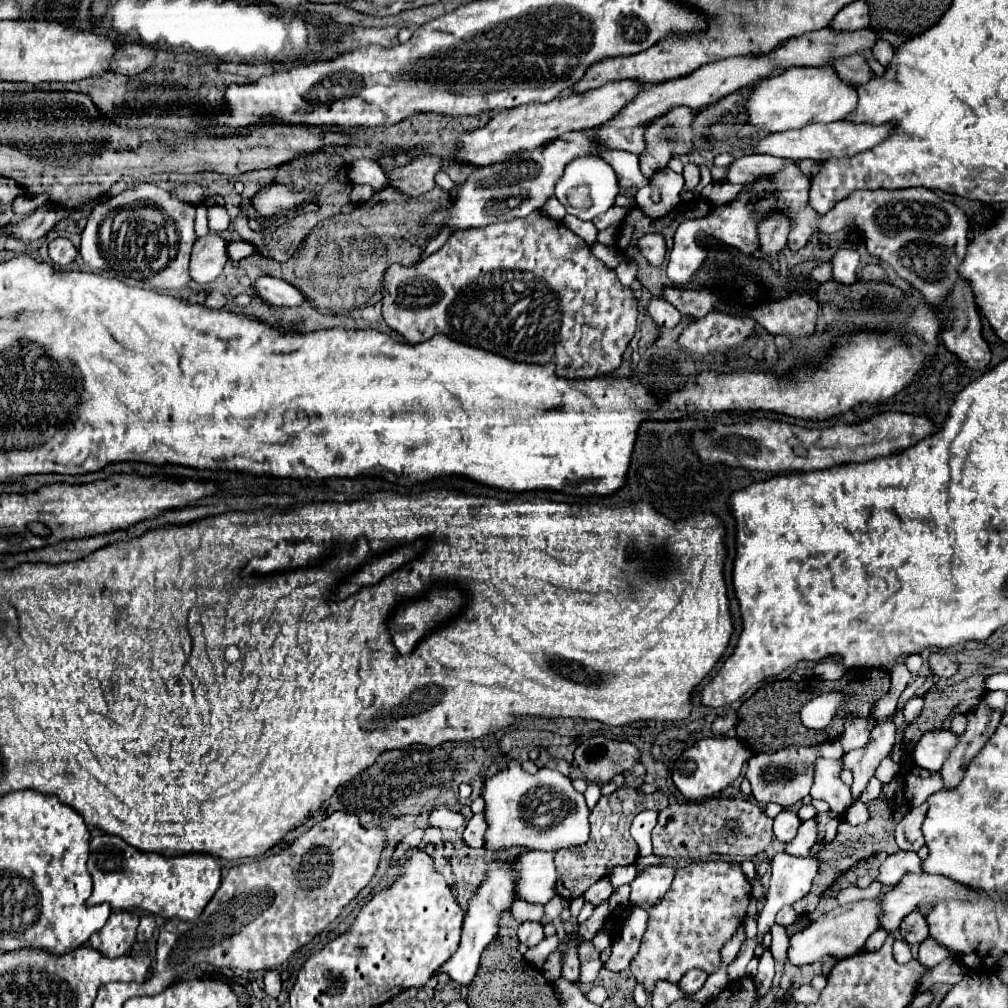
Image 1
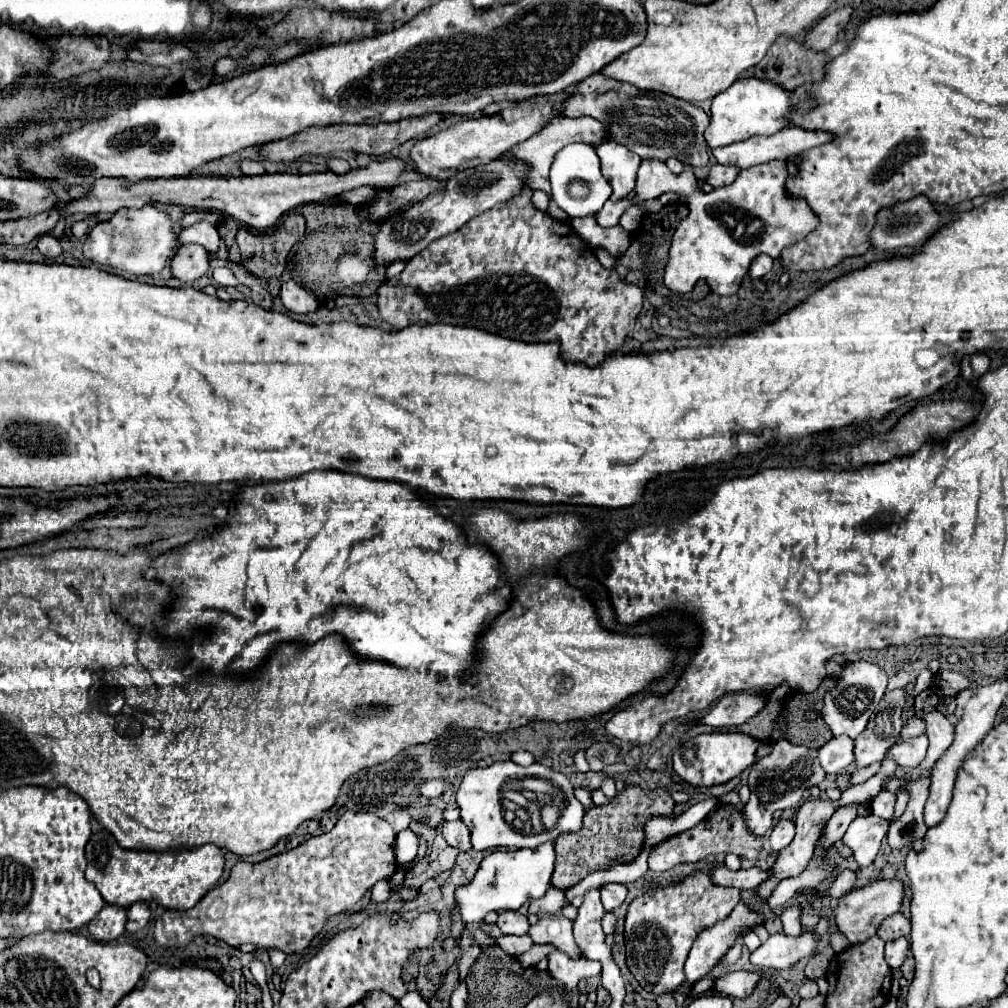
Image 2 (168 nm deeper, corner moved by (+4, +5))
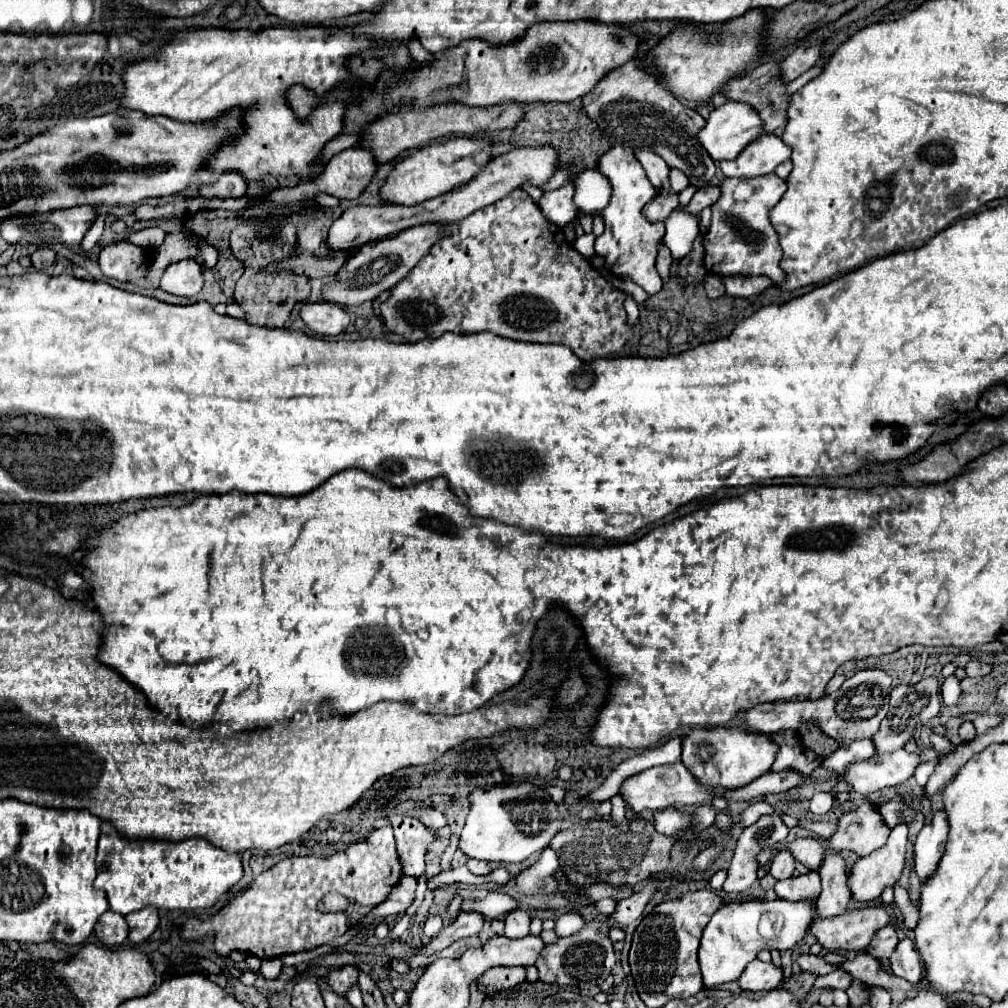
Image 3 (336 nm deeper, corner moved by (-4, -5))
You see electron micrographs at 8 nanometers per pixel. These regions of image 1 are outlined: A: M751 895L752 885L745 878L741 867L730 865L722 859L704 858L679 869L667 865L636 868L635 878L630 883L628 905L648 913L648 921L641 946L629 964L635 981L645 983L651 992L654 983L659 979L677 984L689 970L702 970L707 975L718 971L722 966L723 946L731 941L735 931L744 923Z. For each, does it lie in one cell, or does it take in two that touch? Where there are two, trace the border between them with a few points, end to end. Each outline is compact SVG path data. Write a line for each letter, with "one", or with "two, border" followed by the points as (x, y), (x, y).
A: two, border (678, 869), (661, 901), (648, 913)

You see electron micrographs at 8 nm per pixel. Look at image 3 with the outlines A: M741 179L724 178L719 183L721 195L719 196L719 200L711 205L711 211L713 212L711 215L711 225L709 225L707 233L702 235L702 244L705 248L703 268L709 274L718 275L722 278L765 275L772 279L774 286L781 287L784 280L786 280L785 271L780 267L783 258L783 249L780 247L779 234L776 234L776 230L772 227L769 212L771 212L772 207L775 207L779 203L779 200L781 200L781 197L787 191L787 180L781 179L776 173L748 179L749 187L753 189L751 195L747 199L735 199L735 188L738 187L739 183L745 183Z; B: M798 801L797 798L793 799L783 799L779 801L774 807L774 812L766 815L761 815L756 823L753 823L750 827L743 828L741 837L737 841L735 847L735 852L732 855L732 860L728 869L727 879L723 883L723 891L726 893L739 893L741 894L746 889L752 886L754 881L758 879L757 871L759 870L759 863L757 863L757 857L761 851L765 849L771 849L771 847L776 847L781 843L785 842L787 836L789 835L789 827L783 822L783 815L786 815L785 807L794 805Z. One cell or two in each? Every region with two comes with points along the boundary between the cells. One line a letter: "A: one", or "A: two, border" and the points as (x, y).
A: one
B: one

